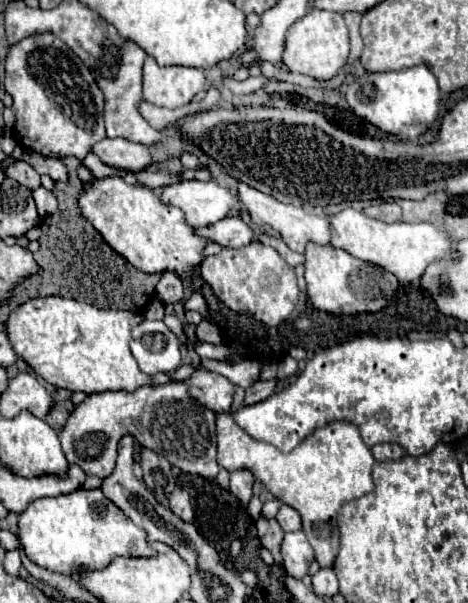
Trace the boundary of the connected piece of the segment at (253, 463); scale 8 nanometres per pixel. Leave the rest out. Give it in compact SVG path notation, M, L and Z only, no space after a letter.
M231 412L217 414L217 460L219 466L235 472L235 468L251 468L255 478L285 504L293 506L303 520L303 532L315 550L315 560L325 568L333 566L339 552L339 508L375 488L371 468L375 458L371 448L361 440L359 428L351 422L331 422L327 428L315 430L289 454L279 452L271 444L257 442L247 436L233 420Z

